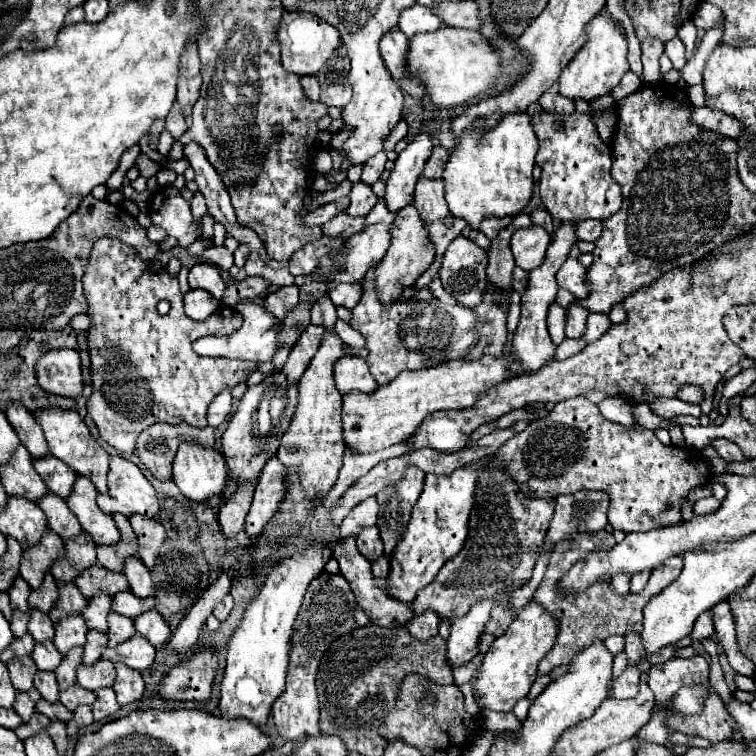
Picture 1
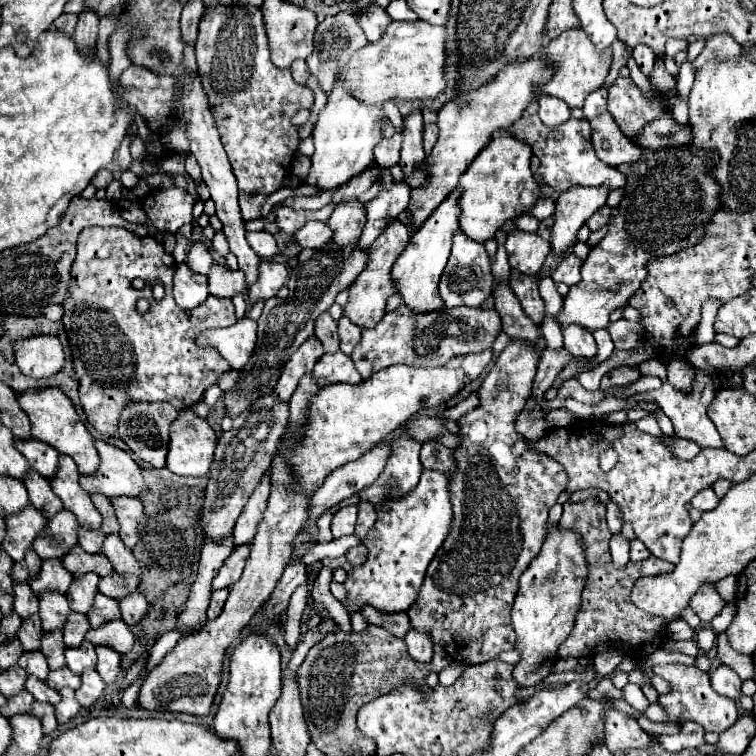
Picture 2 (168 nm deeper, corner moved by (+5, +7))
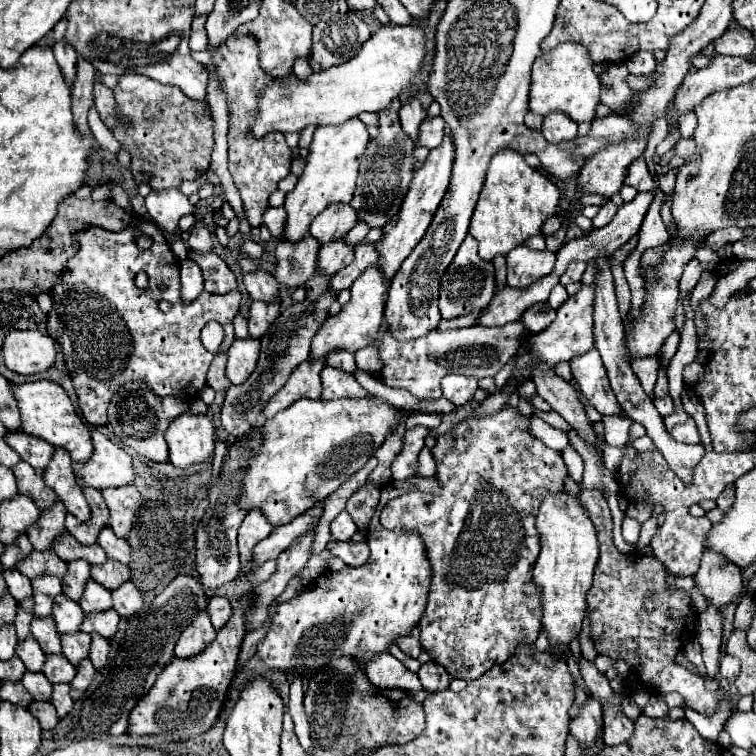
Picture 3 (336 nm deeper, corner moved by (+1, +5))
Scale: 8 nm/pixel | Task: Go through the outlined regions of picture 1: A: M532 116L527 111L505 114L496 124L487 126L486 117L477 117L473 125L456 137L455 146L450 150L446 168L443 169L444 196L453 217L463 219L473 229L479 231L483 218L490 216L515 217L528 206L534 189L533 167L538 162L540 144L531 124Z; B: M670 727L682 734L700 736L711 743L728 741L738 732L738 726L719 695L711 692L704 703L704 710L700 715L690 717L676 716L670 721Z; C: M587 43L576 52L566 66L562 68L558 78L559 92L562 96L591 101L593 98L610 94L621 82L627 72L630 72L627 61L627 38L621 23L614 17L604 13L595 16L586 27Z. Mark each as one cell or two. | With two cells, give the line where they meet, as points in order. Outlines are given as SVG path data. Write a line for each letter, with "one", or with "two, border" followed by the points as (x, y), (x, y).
A: one
B: one
C: one

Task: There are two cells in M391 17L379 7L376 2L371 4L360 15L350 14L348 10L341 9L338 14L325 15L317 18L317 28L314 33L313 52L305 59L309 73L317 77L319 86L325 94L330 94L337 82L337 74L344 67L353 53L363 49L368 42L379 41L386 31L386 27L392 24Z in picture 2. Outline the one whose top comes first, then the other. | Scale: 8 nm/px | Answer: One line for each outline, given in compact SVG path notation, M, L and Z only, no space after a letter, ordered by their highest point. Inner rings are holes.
M374 2L365 11L361 11L360 15L357 15L357 20L367 40L369 42L376 42L382 37L386 27L392 24L393 19L389 17L383 7L379 7Z
M341 9L338 14L325 15L317 18L317 28L314 33L313 52L305 59L309 73L317 77L319 86L325 94L330 94L337 82L337 74L344 67L353 53L363 49L368 40L362 32L357 15L350 14L348 10Z

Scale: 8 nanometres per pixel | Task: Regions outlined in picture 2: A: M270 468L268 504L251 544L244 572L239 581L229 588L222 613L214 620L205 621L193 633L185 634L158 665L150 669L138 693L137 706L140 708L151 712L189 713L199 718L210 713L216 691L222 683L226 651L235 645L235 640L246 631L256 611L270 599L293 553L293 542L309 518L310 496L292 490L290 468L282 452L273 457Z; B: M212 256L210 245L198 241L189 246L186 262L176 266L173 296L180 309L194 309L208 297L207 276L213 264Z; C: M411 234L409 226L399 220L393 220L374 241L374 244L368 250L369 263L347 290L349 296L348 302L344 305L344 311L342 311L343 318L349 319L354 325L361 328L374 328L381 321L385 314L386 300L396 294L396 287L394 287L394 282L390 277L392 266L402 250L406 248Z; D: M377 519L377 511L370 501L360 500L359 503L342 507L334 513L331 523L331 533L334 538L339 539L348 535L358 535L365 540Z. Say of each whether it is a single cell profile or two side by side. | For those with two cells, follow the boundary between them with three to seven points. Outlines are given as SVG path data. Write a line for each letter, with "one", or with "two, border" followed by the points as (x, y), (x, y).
A: one
B: two, border (185, 264), (195, 272), (206, 276)
C: one
D: two, border (357, 504), (354, 524), (355, 533)

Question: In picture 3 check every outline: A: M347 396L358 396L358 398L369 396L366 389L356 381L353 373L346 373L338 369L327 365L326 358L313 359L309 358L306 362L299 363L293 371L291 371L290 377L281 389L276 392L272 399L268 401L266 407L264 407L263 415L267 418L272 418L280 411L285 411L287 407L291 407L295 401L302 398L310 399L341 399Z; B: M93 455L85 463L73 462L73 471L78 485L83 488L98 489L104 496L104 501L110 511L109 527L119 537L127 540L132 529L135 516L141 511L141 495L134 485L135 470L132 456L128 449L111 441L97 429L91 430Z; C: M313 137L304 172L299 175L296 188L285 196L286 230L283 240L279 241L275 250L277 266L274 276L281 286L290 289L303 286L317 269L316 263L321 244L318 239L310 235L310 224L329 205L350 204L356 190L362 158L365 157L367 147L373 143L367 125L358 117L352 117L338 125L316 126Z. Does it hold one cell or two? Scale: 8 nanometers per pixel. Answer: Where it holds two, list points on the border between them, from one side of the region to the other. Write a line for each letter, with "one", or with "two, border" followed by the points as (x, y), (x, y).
A: two, border (326, 363), (320, 371), (321, 397)
B: two, border (133, 484), (108, 487), (101, 492)
C: two, border (308, 232), (294, 241), (283, 240)

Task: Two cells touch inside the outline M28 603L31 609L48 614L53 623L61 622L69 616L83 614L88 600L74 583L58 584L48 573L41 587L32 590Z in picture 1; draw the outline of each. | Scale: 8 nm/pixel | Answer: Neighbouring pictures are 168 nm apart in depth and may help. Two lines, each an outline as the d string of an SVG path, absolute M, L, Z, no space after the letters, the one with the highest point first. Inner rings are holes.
M48 573L41 587L32 590L28 598L28 603L31 609L39 610L43 614L50 614L56 607L57 601L59 600L58 596L58 582L56 582L51 573Z
M74 583L58 584L59 586L59 600L56 607L53 609L49 617L53 623L61 622L69 616L76 616L83 614L87 609L88 600L81 594L79 588Z

